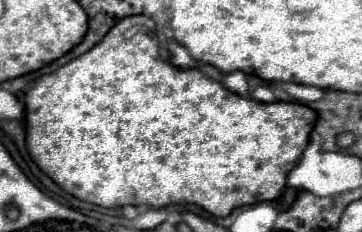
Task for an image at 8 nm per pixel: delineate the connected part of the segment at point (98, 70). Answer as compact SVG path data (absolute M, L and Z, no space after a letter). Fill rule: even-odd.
M127 16L119 20L105 36L101 42L97 42L89 52L73 58L59 70L51 74L43 74L41 78L35 80L31 90L25 92L25 142L27 142L27 152L35 160L35 164L65 192L73 194L79 200L105 206L105 208L121 208L121 206L133 205L153 206L161 208L167 204L197 204L211 212L213 216L229 216L229 212L237 206L243 204L255 204L255 202L265 202L265 200L275 200L279 198L281 190L285 188L285 178L287 172L297 164L301 158L307 142L309 142L309 132L311 124L315 124L317 114L299 102L271 102L263 104L253 98L243 98L235 92L225 90L221 83L205 76L201 70L191 68L191 70L179 70L173 64L161 60L157 56L157 40L151 36L151 30L155 28L155 22L147 16Z

